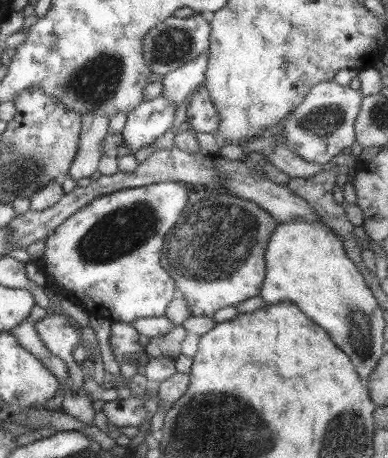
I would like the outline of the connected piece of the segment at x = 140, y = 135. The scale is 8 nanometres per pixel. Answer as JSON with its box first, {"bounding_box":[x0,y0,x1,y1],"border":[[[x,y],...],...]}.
{"bounding_box":[121,93,175,154],"border":[[[163,93],[151,100],[141,100],[139,104],[126,115],[126,123],[121,131],[123,144],[130,149],[129,154],[141,147],[153,145],[155,139],[163,135],[172,125],[175,113],[171,100]]]}

